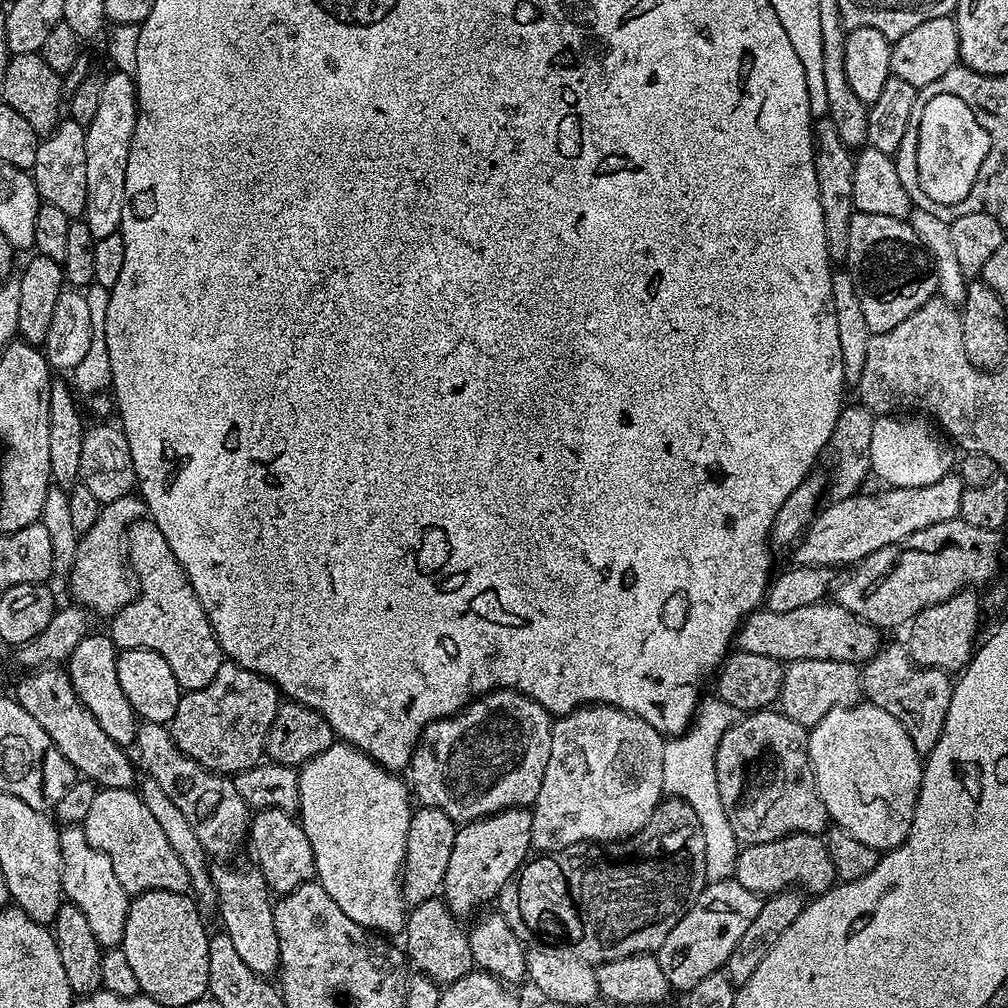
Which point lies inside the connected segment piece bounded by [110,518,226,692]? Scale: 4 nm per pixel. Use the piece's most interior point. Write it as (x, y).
(165, 617)

